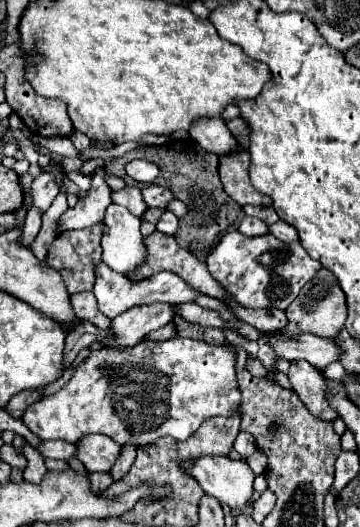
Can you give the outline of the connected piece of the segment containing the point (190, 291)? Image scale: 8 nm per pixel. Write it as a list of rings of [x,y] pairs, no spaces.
[[[101,263],[97,267],[97,281],[95,281],[95,289],[93,289],[99,309],[109,315],[109,317],[117,317],[119,313],[135,307],[135,305],[143,305],[143,303],[155,303],[155,301],[165,301],[165,303],[193,303],[201,291],[191,287],[185,279],[181,279],[179,275],[171,273],[171,271],[161,271],[157,275],[151,275],[149,279],[143,279],[139,283],[129,281],[127,277],[115,273],[113,269],[109,269],[105,263]]]

